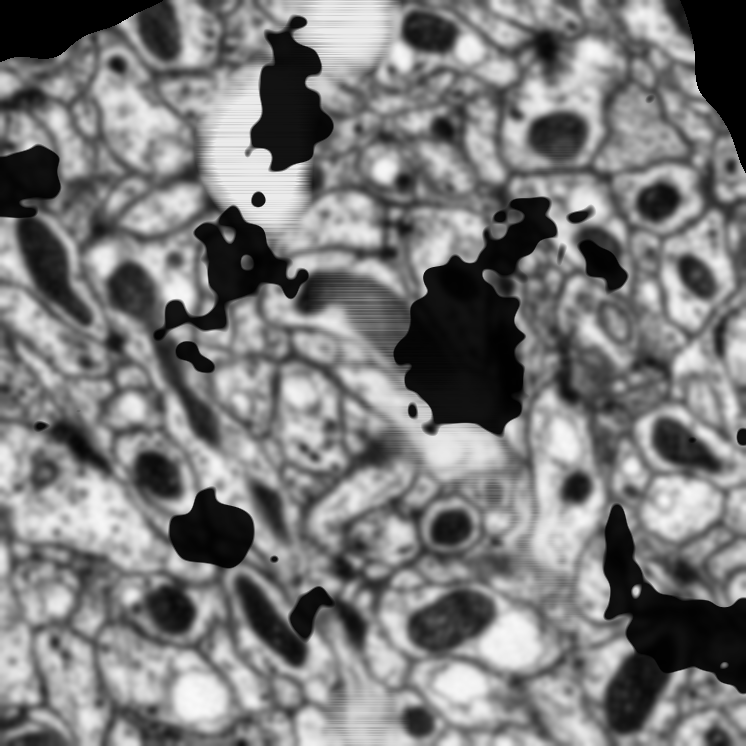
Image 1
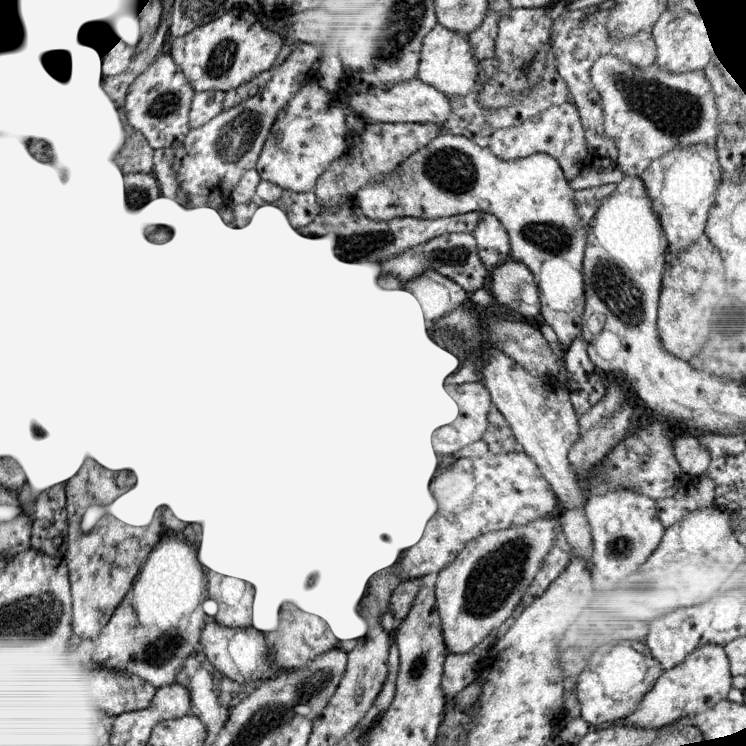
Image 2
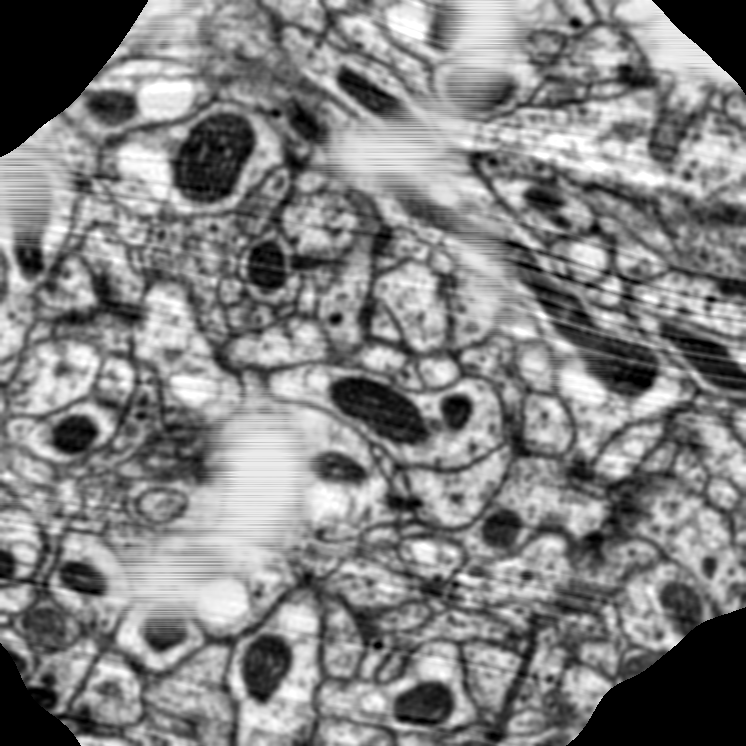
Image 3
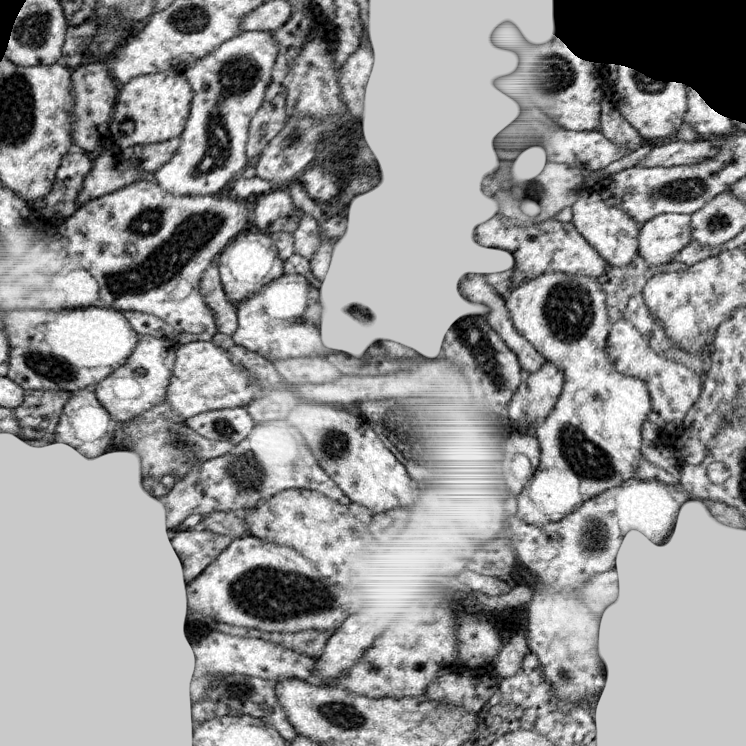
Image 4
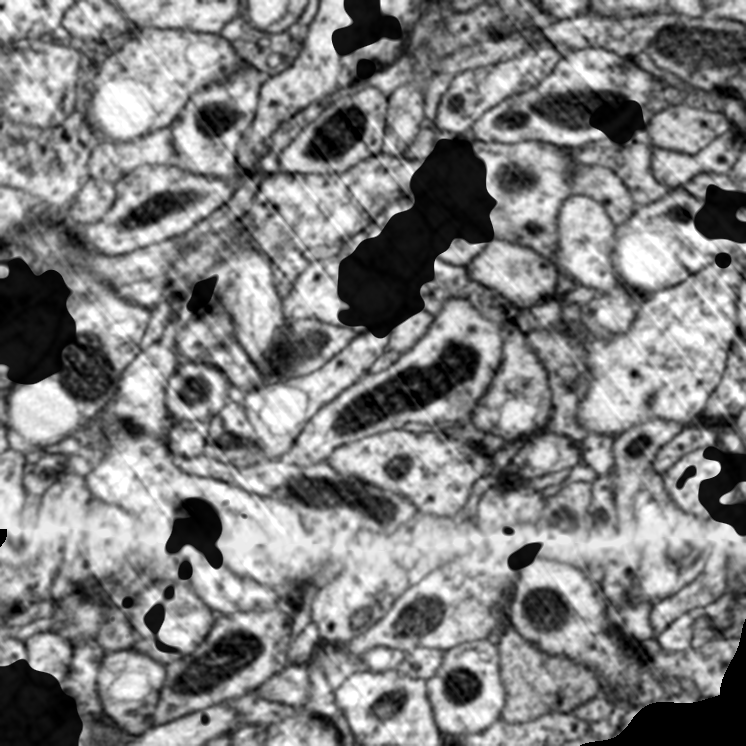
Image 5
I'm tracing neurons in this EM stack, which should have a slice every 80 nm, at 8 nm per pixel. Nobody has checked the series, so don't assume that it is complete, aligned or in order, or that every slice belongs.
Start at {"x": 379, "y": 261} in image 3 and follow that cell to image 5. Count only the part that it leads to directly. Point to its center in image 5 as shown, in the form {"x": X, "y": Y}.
{"x": 288, "y": 267}

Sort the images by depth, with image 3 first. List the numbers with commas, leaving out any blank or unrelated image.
3, 1, 5, 2, 4

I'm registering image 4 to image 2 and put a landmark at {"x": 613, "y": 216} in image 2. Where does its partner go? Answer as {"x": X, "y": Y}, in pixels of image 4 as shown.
{"x": 648, "y": 495}

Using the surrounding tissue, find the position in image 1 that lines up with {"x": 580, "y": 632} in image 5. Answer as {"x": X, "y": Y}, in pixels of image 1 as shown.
{"x": 561, "y": 104}

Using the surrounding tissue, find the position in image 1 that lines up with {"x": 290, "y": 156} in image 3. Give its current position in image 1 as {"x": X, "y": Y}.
{"x": 382, "y": 596}

